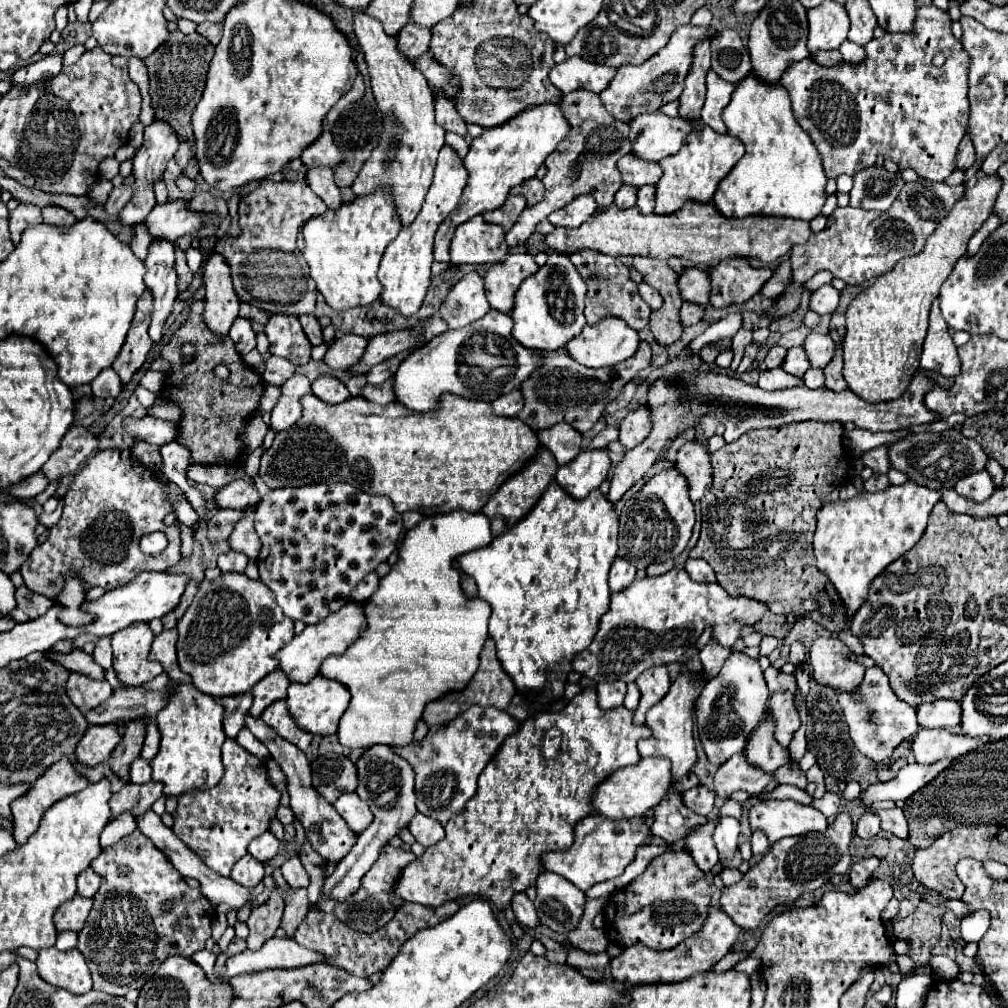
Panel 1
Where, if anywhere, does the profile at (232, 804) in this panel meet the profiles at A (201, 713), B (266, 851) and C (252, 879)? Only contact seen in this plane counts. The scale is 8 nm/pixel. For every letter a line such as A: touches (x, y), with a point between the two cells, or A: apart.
A: touches (220, 777)
B: touches (254, 838)
C: touches (236, 862)

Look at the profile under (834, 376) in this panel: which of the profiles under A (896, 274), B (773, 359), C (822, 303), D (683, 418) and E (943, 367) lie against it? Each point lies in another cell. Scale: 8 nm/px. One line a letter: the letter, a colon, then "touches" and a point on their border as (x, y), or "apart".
A: touches (843, 364)
B: apart
C: apart
D: touches (834, 390)
E: apart

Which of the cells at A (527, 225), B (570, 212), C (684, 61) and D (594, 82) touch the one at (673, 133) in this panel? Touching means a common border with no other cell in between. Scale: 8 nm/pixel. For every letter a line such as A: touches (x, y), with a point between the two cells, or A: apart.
A: touches (627, 139)
B: apart
C: touches (643, 113)
D: apart

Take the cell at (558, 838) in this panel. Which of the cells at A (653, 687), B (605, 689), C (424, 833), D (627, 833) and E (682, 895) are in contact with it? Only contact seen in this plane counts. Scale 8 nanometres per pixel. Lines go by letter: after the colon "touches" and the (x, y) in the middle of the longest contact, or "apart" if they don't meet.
A: touches (634, 721)
B: touches (600, 705)
C: touches (440, 839)
D: touches (564, 847)
E: apart

